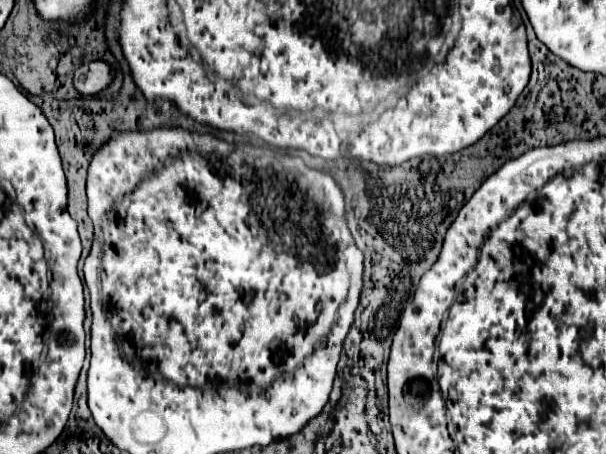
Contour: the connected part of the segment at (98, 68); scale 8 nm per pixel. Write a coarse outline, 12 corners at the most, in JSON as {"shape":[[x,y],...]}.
{"shape":[[104,61],[84,63],[74,73],[74,87],[94,95],[108,87],[112,75]]}

